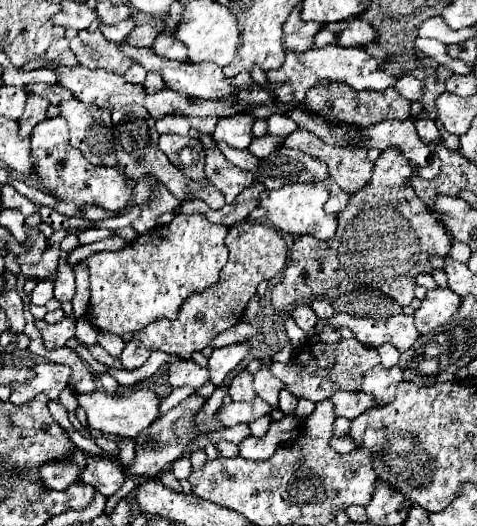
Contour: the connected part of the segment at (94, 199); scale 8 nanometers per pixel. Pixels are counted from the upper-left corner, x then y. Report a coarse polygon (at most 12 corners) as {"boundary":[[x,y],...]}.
{"boundary":[[54,117],[32,129],[34,173],[54,211],[122,211],[134,181],[92,165]]}

